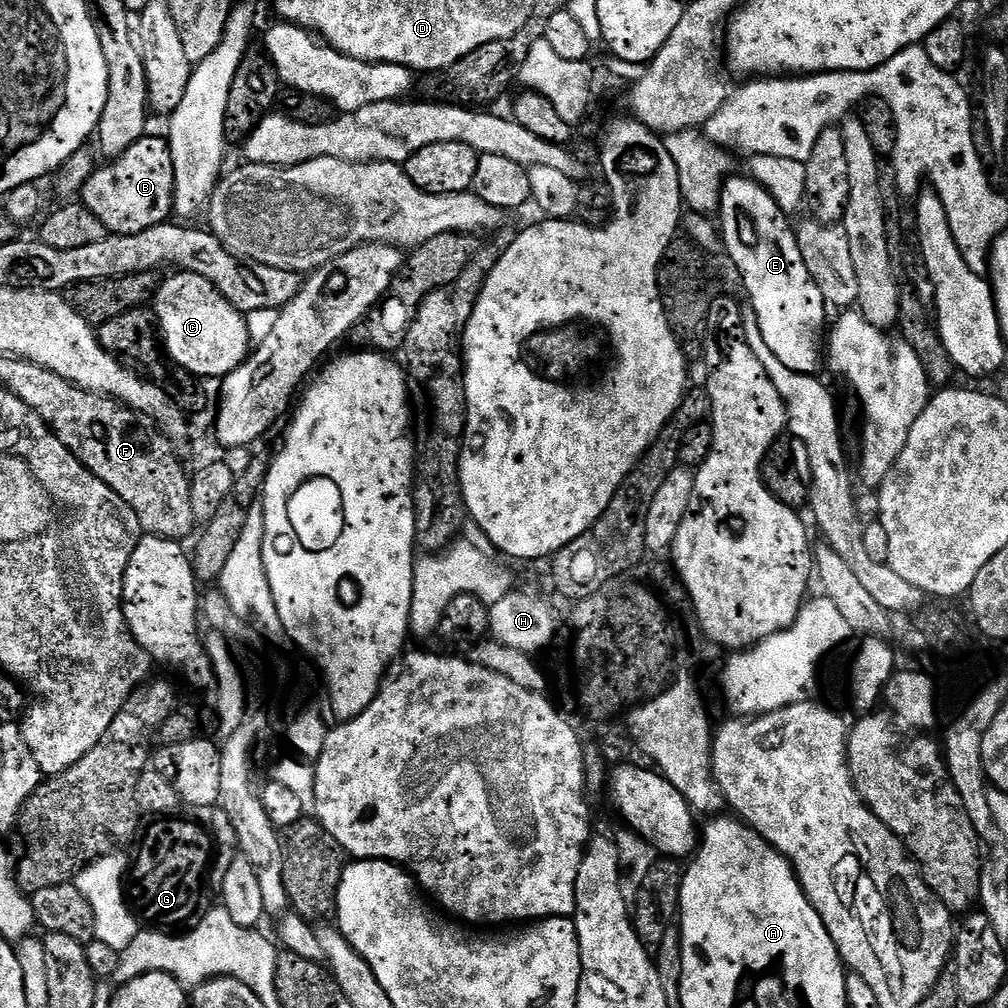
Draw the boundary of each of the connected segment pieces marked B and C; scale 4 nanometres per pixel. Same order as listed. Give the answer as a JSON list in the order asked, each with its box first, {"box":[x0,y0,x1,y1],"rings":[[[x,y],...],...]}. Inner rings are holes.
[{"box":[82,135,174,236],"rings":[[[144,135],[130,146],[130,150],[126,150],[126,154],[97,167],[82,189],[84,207],[98,218],[98,222],[102,222],[109,233],[118,236],[138,234],[150,230],[155,224],[165,223],[173,215],[173,198],[174,162],[163,135]]]},{"box":[154,271,250,376],"rings":[[[181,271],[169,276],[172,277],[165,284],[163,281],[154,293],[154,315],[166,356],[196,376],[230,375],[250,355],[245,317],[206,278]]]}]

